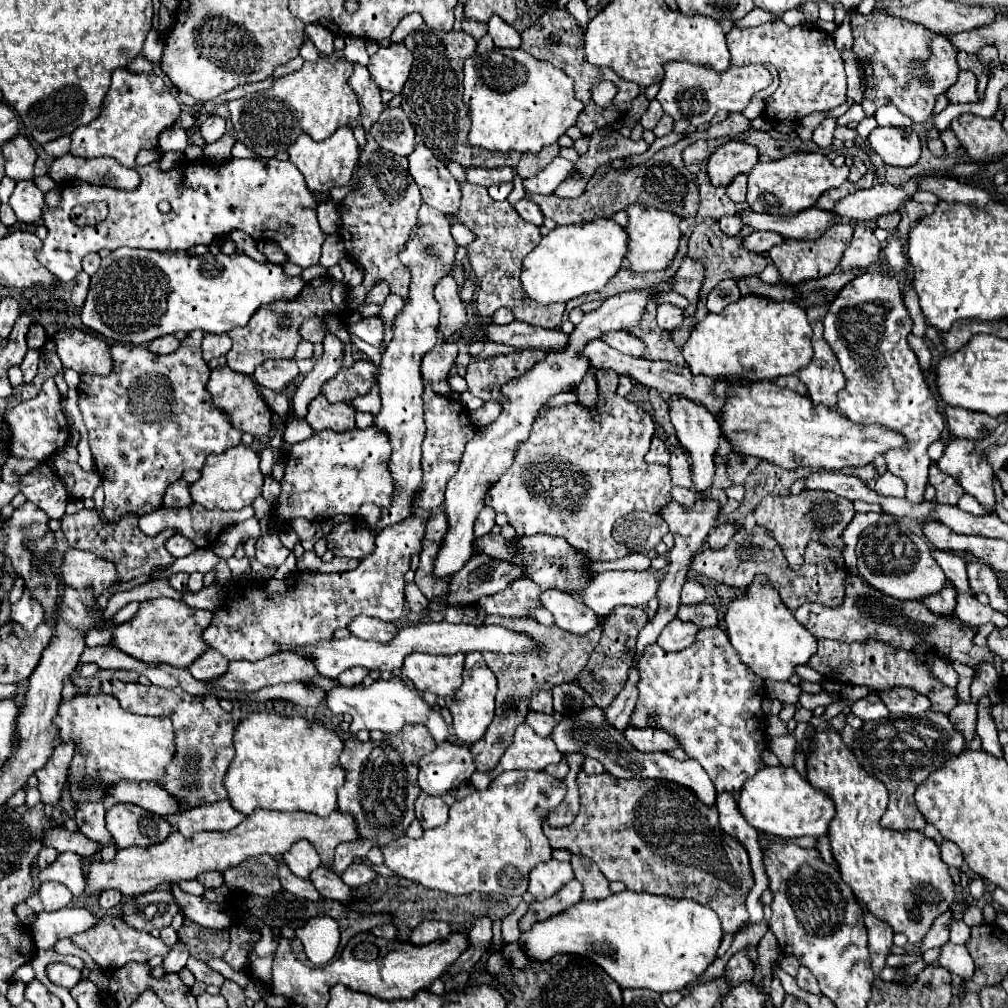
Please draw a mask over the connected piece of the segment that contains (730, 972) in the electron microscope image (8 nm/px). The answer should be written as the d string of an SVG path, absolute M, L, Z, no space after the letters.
M740 951L736 953L724 969L724 977L730 979L730 989L736 987L742 981L750 981L754 977L754 965L748 959L748 951Z

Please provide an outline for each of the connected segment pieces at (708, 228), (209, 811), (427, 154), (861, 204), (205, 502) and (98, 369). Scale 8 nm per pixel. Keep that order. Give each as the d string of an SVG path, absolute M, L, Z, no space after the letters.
M704 219L696 225L696 229L692 231L690 235L690 243L688 243L688 257L692 259L698 259L704 267L706 267L706 275L704 275L704 283L700 287L700 301L698 301L698 309L696 309L696 315L694 315L694 323L700 323L706 315L708 315L708 309L706 309L706 295L710 293L712 287L716 287L722 279L738 279L738 277L744 277L744 275L758 275L766 265L768 265L768 259L764 255L756 255L756 253L746 253L746 249L742 249L742 243L740 239L746 237L746 233L752 233L750 229L742 229L742 233L738 237L726 237L720 227L718 227L718 221L714 219Z
M218 801L210 805L202 805L198 809L180 811L168 817L174 829L178 829L184 837L192 837L196 831L230 831L244 819L242 813L234 811L230 801Z
M416 145L414 153L408 157L410 175L420 187L424 203L450 215L460 207L460 183L450 175L446 165L434 157L426 145Z
M914 179L904 181L902 185L874 185L870 189L860 189L852 195L846 195L834 205L832 213L846 219L868 221L896 211L904 201L912 199L914 193Z
M236 445L222 455L206 457L206 463L200 471L200 479L190 485L192 501L200 503L206 509L242 509L246 505L252 505L252 501L262 493L264 483L258 463L258 453L246 445Z
M80 329L56 331L50 337L56 345L56 353L64 367L82 373L110 373L110 353L106 353L106 341L92 337Z

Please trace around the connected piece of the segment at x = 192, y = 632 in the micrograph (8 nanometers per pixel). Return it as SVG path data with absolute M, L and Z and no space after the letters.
M150 599L142 601L138 613L114 627L112 643L122 649L126 655L136 657L144 663L166 663L178 669L190 667L196 657L206 651L206 643L202 641L202 631L210 625L210 611L192 609L176 599Z

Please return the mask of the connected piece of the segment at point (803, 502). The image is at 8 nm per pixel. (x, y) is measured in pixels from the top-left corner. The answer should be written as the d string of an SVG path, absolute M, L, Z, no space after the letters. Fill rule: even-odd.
M802 491L798 495L766 495L754 511L756 523L766 527L782 545L792 569L800 569L804 547L808 541L822 541L824 545L838 545L844 549L842 531L854 517L854 507L848 499L826 491Z

